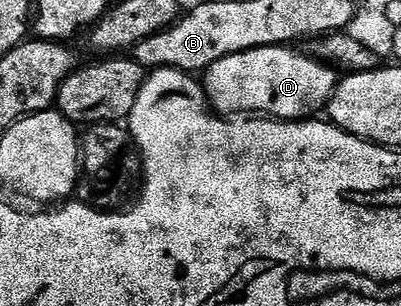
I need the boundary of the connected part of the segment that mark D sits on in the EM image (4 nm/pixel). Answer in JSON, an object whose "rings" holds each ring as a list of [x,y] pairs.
{"rings":[[[264,46],[235,56],[227,56],[204,71],[203,85],[205,97],[216,113],[222,116],[268,116],[286,122],[309,120],[326,109],[329,97],[339,81],[339,74],[334,67],[318,62],[308,53],[296,54],[296,49],[289,46]]]}

